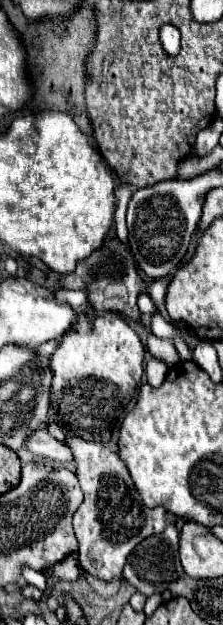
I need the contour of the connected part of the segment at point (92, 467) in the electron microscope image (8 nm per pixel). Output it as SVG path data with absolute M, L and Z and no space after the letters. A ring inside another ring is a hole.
M68 437L66 445L72 449L76 477L84 491L84 501L74 513L80 567L84 573L107 582L120 579L130 551L148 535L156 535L166 529L166 511L162 507L148 509L142 505L126 467L122 467L124 463L102 443L88 443L78 437Z

